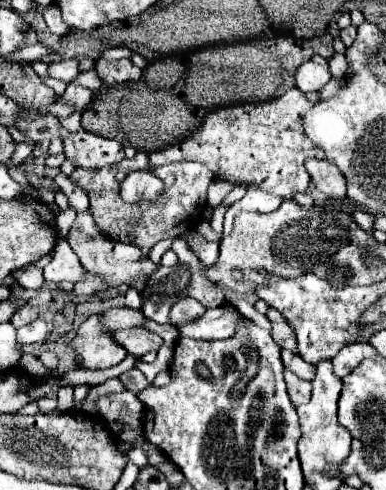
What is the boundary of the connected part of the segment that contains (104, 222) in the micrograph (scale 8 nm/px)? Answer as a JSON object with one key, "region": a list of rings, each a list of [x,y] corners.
{"region":[[[138,151],[134,159],[122,159],[118,165],[102,167],[98,171],[86,171],[86,169],[74,169],[70,175],[70,181],[78,187],[82,187],[90,197],[90,213],[98,227],[106,231],[108,235],[114,235],[114,239],[122,239],[122,243],[134,243],[142,247],[142,255],[148,255],[148,251],[162,239],[174,239],[182,233],[190,231],[192,227],[198,227],[202,221],[202,211],[206,209],[206,191],[212,183],[214,175],[210,169],[202,163],[170,163],[164,167],[154,169],[154,175],[164,181],[164,195],[154,203],[124,203],[118,191],[116,173],[132,173],[138,169],[148,167],[148,155]]]}

